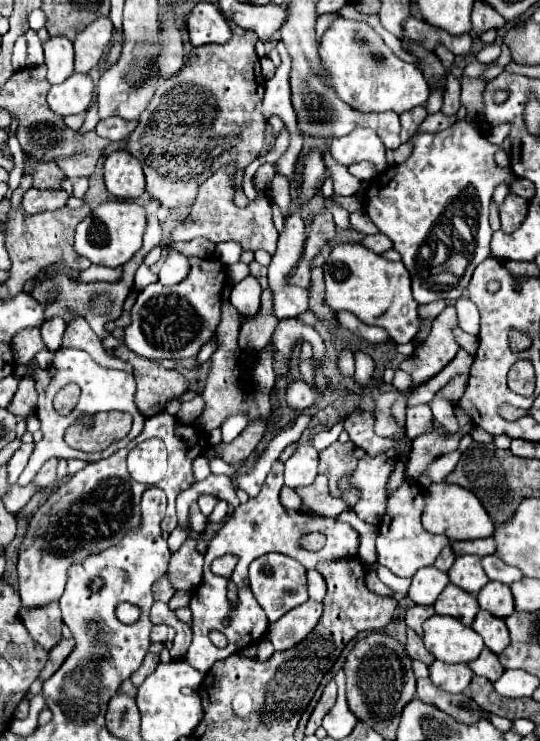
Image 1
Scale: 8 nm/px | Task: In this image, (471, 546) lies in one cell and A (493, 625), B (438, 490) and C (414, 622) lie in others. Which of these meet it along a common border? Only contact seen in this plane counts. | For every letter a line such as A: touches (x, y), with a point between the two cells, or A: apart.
A: apart
B: touches (471, 539)
C: apart

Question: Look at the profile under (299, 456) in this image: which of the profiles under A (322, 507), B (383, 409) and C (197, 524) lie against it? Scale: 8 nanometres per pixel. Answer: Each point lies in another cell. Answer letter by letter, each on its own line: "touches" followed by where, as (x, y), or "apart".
A: touches (309, 484)
B: apart
C: apart

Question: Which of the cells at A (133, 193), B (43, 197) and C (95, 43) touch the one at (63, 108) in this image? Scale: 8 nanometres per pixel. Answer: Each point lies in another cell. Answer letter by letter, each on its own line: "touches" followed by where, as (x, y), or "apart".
A: apart
B: apart
C: touches (81, 73)

